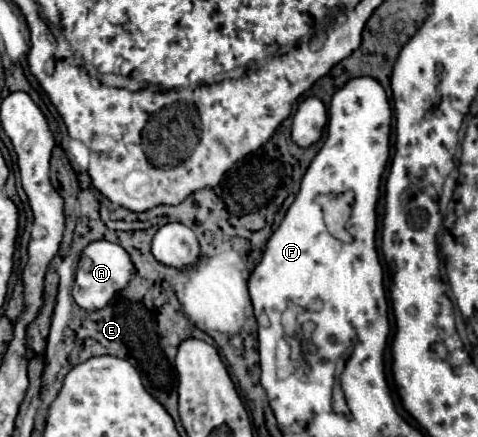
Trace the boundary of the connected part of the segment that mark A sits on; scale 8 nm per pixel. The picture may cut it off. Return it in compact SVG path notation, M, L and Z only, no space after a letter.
M104 239L92 241L80 253L76 279L74 279L74 287L72 287L72 297L82 309L94 311L98 307L104 307L110 301L110 295L114 295L114 291L120 291L122 287L126 287L126 283L130 281L130 275L134 275L134 265L130 261L128 253L120 245L104 241Z

